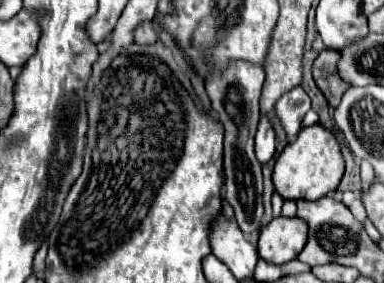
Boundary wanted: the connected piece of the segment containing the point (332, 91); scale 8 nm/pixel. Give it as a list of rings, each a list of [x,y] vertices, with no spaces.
[[[326,49],[320,53],[320,57],[314,61],[314,79],[320,91],[326,95],[330,107],[338,107],[344,91],[350,87],[338,75],[338,51]]]

